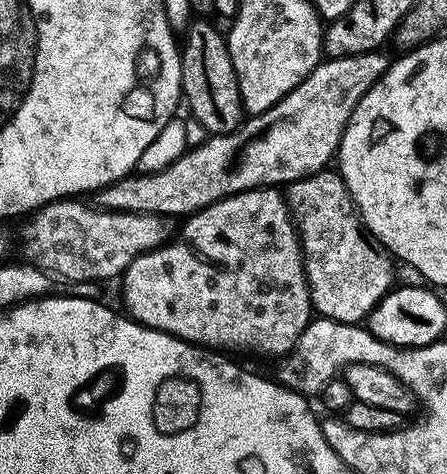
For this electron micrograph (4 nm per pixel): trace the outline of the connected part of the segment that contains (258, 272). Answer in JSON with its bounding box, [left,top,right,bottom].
[122,187,310,357]

